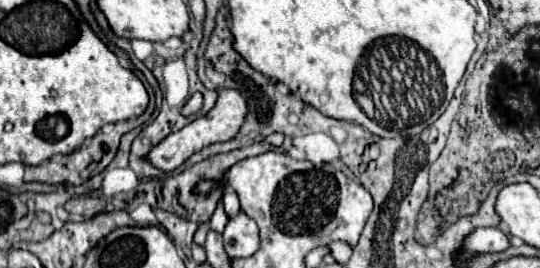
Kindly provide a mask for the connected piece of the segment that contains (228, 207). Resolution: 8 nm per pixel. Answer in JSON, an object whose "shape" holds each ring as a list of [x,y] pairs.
{"shape":[[[227,187],[225,191],[223,191],[223,207],[225,207],[225,215],[231,219],[231,217],[235,217],[235,213],[239,213],[241,209],[239,209],[239,199],[237,199],[237,195],[235,195],[235,191],[231,189],[231,187]]]}

